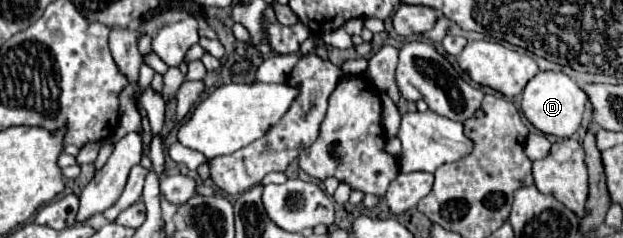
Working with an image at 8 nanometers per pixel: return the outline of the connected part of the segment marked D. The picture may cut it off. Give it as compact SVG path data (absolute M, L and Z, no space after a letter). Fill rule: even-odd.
M539 71L523 89L521 109L533 127L537 127L545 135L555 137L571 137L581 125L581 117L587 105L587 95L577 87L577 83L565 73L555 71Z

